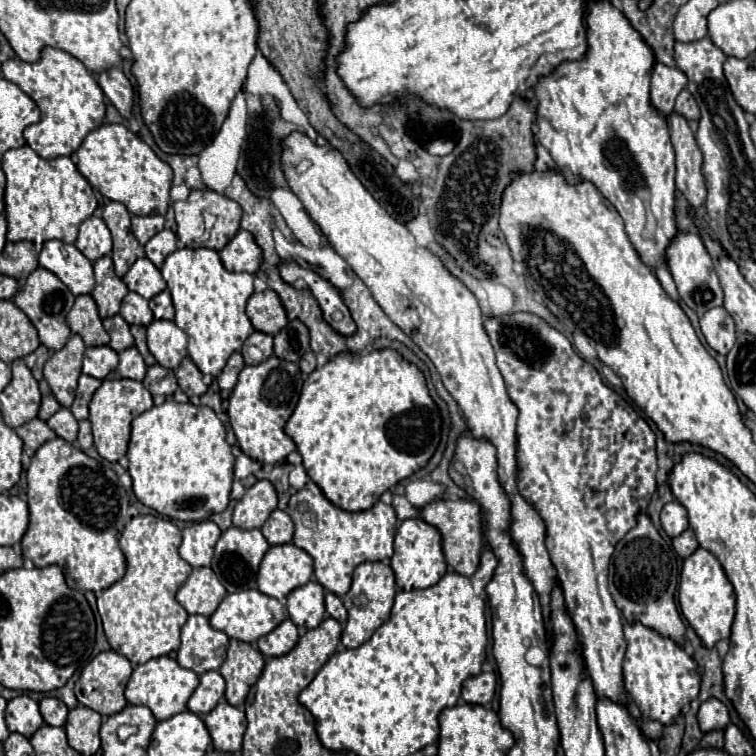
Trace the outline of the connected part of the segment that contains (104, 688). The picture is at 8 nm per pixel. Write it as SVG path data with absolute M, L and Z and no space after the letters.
M113 649L99 653L91 663L87 663L87 667L81 671L75 684L74 693L78 702L85 707L89 707L89 709L93 709L93 711L97 711L103 717L119 713L127 705L123 691L125 691L125 685L131 677L131 671L133 671L133 667L131 667L129 659L115 653Z

